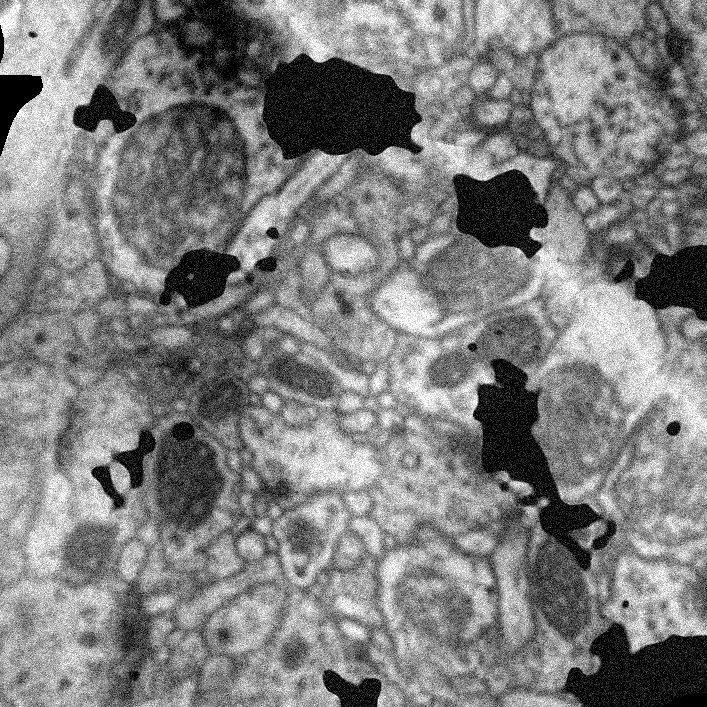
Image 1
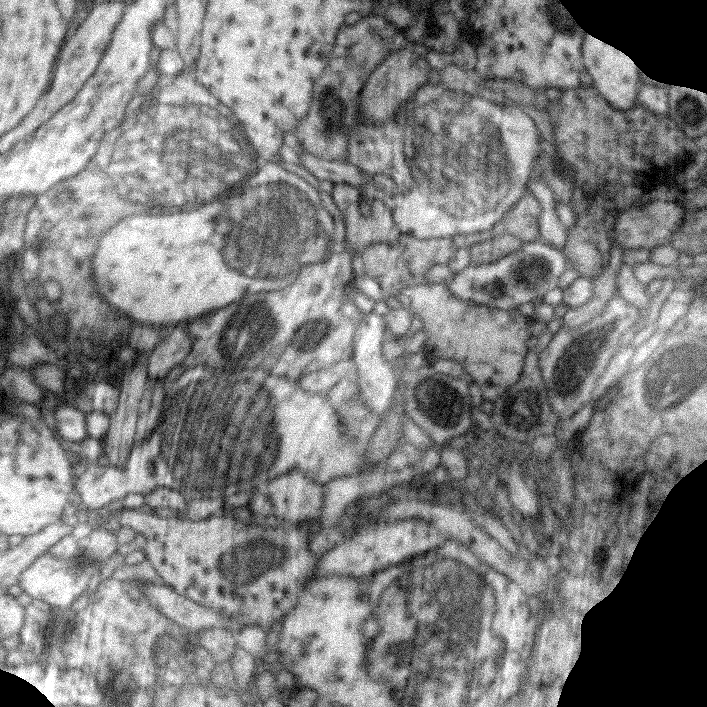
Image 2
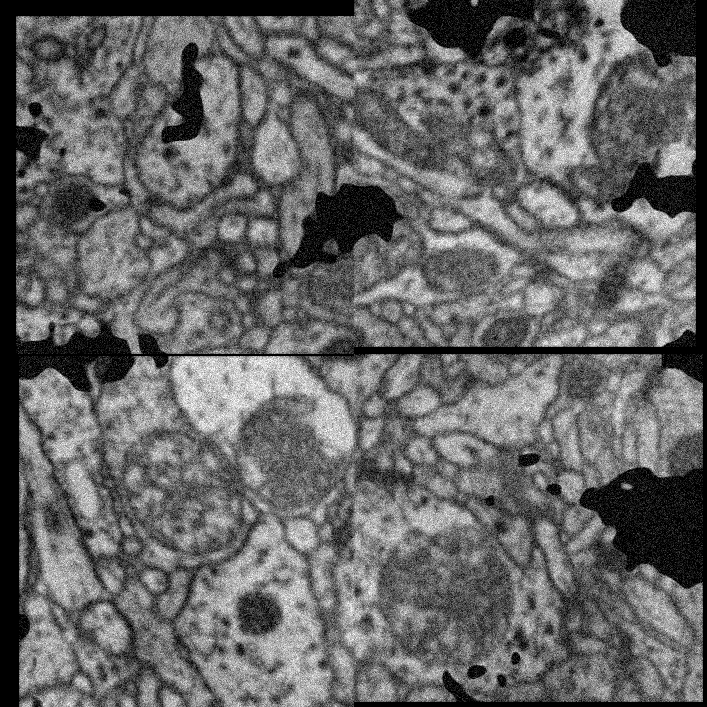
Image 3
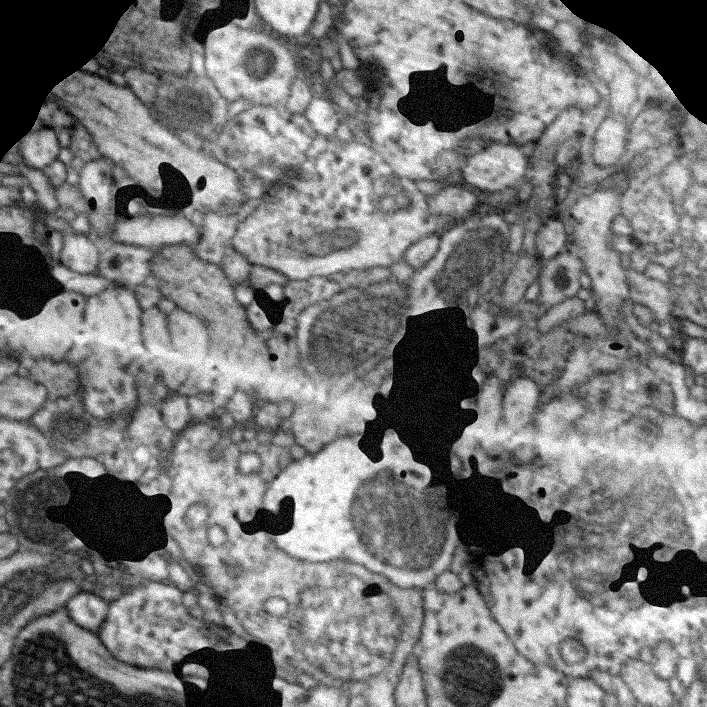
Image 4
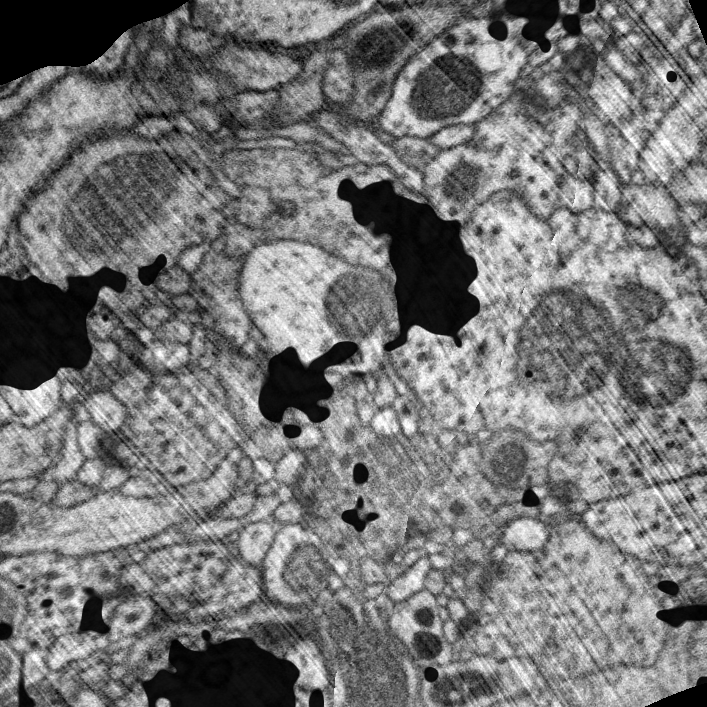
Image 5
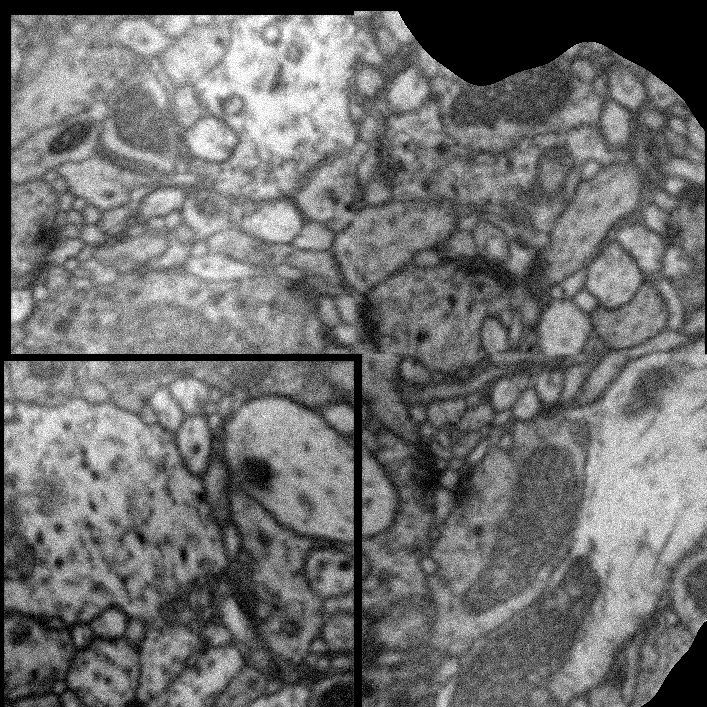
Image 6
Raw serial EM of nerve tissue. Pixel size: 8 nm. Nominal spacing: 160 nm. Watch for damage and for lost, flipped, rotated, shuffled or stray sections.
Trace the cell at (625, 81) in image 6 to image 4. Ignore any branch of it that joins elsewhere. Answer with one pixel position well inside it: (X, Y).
(39, 149)

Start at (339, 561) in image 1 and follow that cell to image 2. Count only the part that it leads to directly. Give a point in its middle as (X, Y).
(491, 250)

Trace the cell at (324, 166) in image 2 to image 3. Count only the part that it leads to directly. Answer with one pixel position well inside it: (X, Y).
(300, 532)

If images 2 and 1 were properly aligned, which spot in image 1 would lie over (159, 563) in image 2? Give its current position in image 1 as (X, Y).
(411, 84)

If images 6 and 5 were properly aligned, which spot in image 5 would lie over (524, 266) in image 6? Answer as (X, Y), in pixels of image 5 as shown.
(46, 456)

